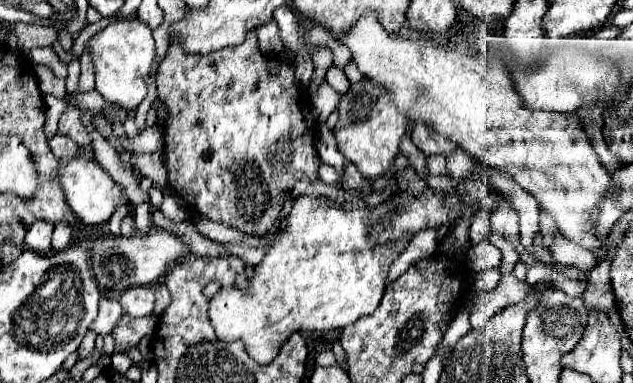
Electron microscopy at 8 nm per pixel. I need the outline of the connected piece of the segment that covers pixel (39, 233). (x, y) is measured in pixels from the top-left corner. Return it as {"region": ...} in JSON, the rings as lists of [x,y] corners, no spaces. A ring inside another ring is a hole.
{"region":[[[41,220],[33,222],[25,236],[27,248],[31,248],[39,254],[51,252],[51,232],[53,232],[53,226],[49,222],[41,222]]]}

